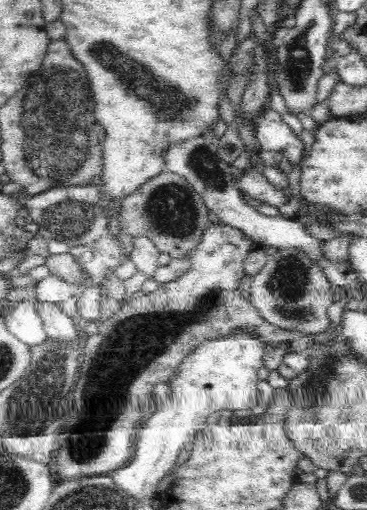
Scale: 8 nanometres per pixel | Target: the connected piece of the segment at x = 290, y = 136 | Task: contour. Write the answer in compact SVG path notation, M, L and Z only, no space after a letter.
M269 105L263 107L259 117L254 120L259 150L283 153L290 161L292 169L302 164L304 145L298 135L284 123L282 116Z

